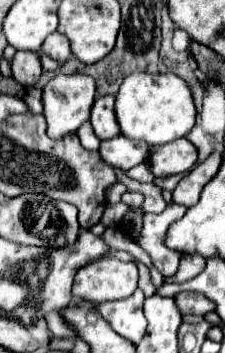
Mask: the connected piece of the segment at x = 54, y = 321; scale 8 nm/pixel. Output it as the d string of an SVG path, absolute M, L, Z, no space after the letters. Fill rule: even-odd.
M48 313L46 323L48 323L50 333L56 337L76 337L76 333L64 323L64 319L58 313Z

